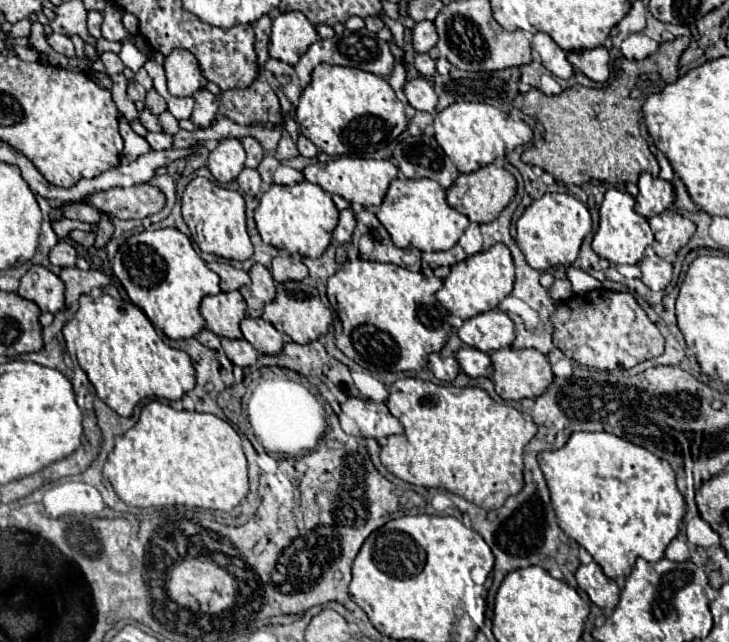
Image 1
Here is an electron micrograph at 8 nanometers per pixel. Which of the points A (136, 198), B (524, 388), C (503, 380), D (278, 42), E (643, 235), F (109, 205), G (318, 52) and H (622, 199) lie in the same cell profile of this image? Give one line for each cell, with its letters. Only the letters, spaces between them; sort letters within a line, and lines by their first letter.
A F
B C
D
E H
G

